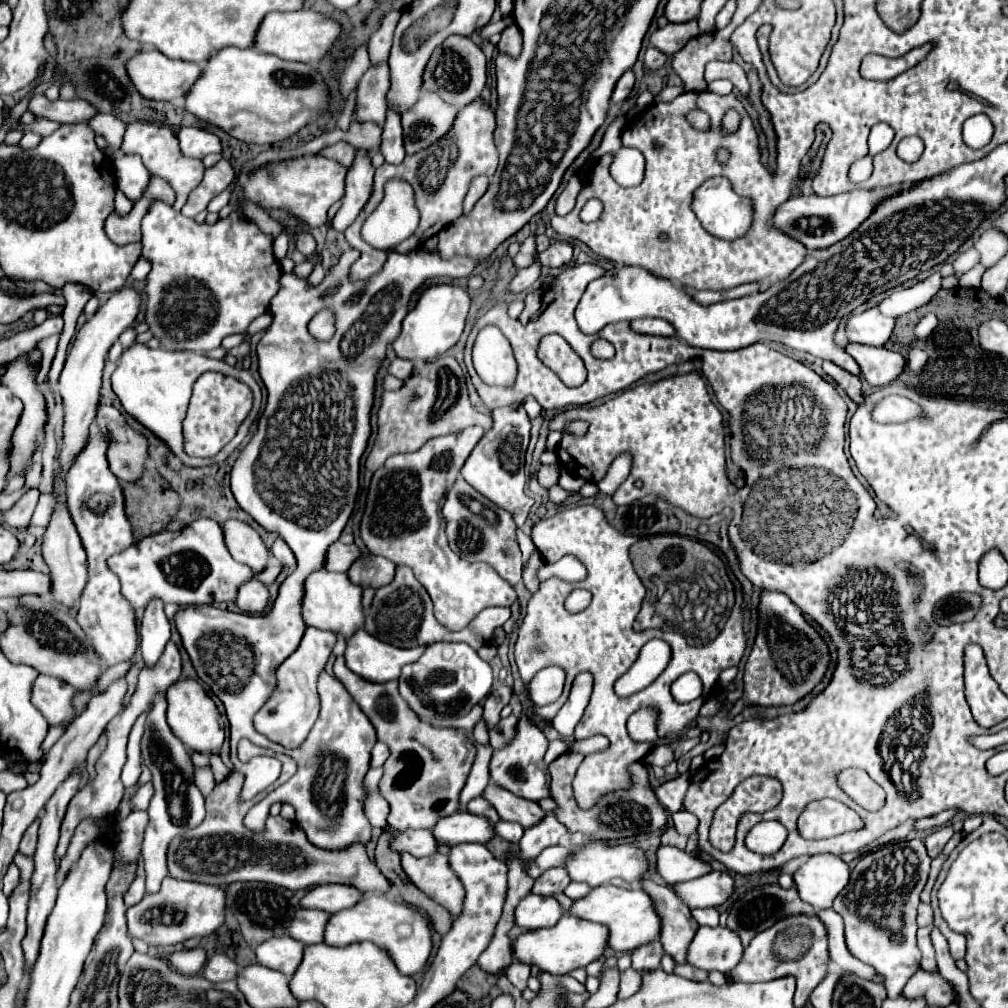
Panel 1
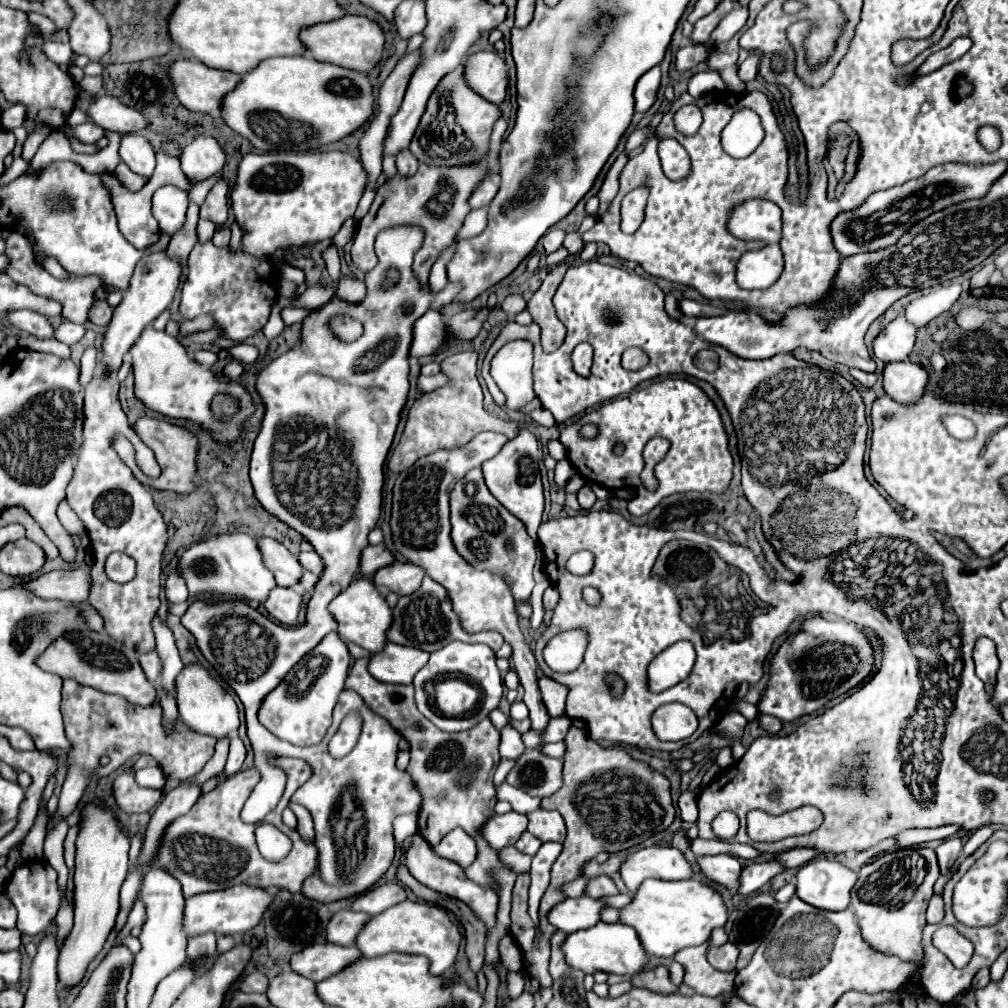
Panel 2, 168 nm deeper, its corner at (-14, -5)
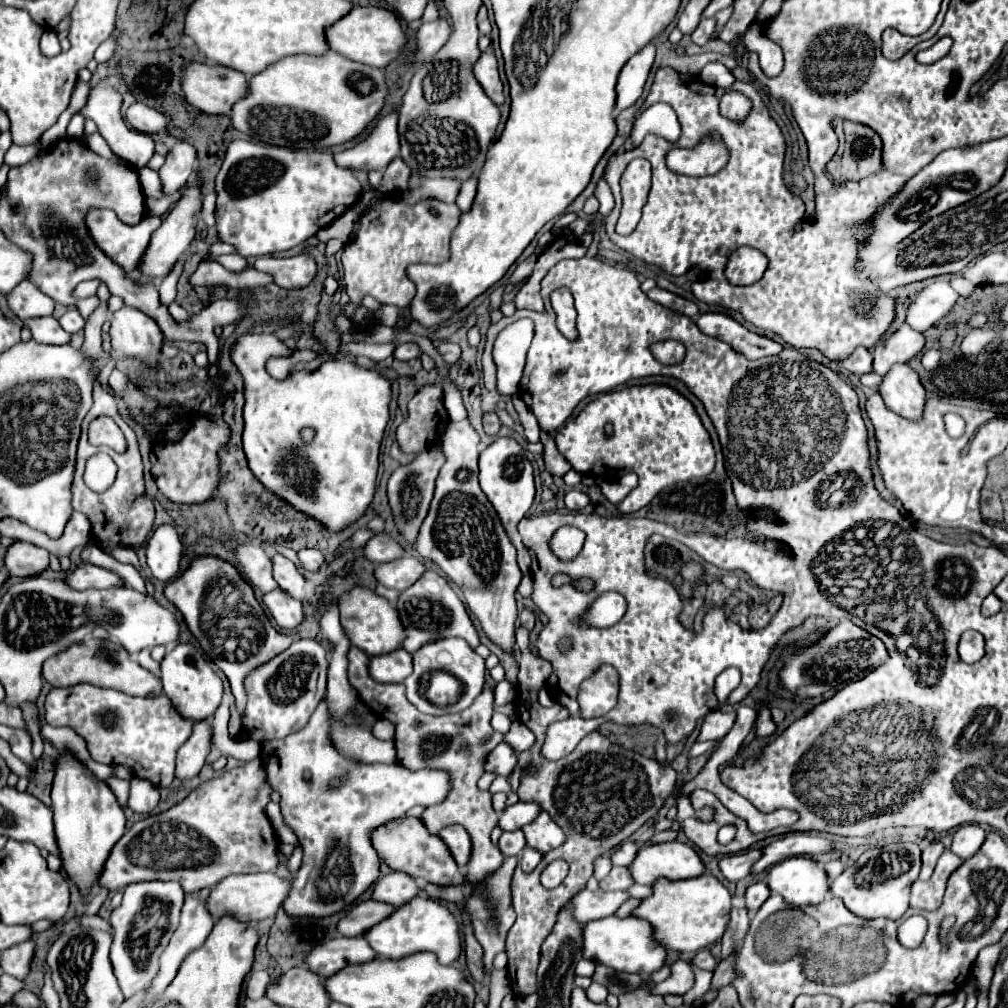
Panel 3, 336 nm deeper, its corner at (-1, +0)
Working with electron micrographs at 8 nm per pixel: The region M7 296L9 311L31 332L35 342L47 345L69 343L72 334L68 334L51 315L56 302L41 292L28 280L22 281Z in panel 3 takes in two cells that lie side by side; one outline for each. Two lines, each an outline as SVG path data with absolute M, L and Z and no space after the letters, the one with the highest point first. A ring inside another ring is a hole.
M28 280L22 281L7 296L9 311L22 322L33 317L50 317L56 302Z
M33 317L22 321L21 325L31 332L35 342L47 345L63 345L69 343L72 334L68 334L59 325L59 321L50 317Z

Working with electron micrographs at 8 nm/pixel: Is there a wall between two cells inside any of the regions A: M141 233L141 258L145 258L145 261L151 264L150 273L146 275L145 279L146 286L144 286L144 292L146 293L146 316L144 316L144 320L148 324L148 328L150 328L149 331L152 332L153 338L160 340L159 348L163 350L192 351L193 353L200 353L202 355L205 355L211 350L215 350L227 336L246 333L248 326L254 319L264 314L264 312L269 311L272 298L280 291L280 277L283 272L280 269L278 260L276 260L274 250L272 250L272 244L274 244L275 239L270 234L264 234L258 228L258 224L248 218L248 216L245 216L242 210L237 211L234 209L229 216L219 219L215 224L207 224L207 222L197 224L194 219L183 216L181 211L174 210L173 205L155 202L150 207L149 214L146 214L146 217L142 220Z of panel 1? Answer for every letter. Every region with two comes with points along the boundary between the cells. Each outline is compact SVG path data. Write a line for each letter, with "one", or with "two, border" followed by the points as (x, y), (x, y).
A: one

